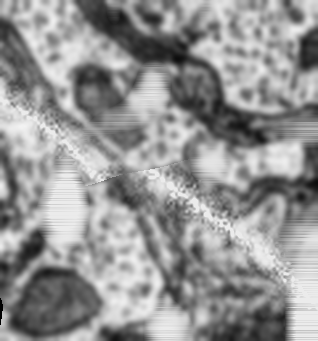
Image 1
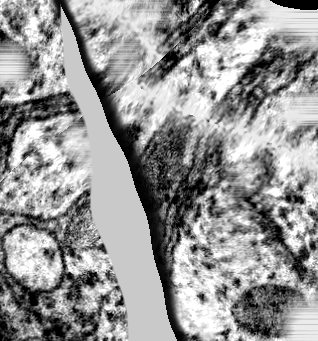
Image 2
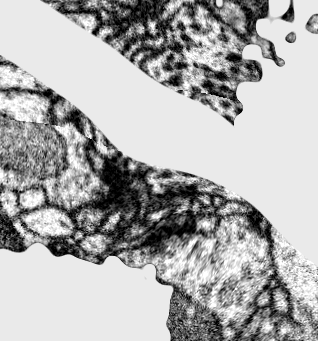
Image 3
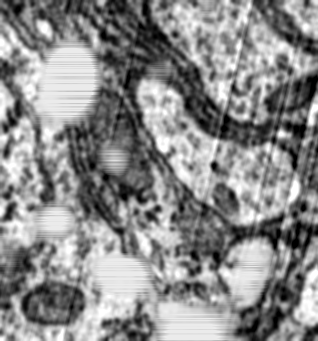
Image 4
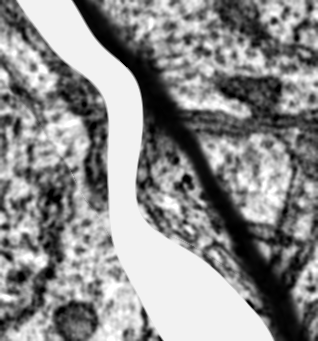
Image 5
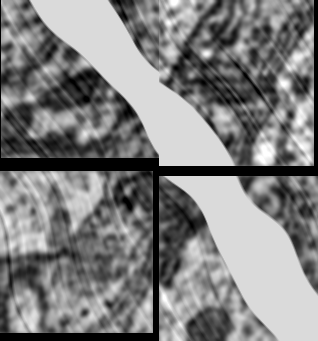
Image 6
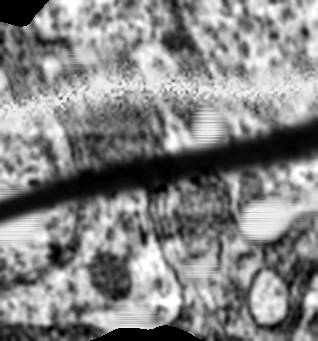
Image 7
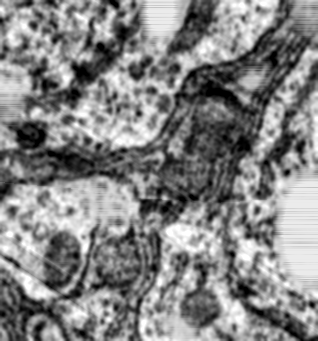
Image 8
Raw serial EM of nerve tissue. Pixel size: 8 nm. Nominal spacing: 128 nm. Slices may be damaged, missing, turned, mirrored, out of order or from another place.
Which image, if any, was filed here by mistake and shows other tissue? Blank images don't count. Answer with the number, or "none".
3

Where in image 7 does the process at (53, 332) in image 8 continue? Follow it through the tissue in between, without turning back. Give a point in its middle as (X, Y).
(268, 296)

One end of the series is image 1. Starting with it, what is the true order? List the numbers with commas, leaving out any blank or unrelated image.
1, 2, 4, 5, 6, 7, 8

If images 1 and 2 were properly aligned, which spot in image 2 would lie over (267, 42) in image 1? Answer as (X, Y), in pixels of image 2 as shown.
(30, 19)

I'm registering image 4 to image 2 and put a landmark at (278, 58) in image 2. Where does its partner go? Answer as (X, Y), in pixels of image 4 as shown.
(48, 36)

